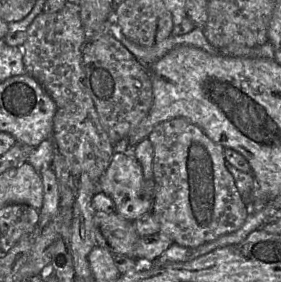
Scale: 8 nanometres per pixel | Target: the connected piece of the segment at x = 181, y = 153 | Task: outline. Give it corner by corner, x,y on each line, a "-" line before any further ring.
182,117
160,123
149,134
148,139
153,147
155,182
152,214
160,224
160,235
179,246
194,248
235,232
243,225
250,210
226,167
224,147
212,141
202,129

